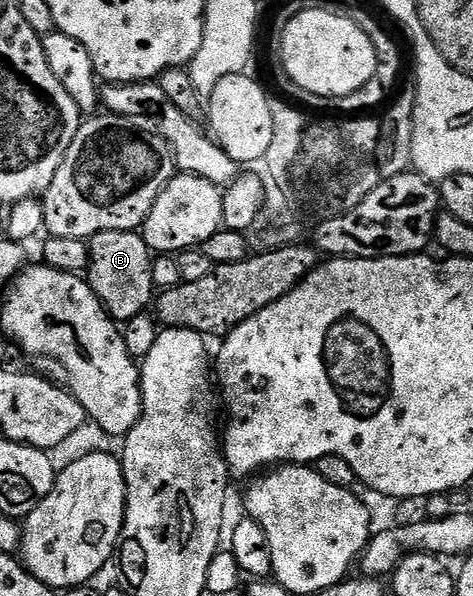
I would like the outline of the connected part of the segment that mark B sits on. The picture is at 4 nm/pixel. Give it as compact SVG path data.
M108 230L96 234L88 243L88 279L109 315L120 324L143 315L147 309L145 307L155 299L156 289L152 282L152 253L141 231Z

